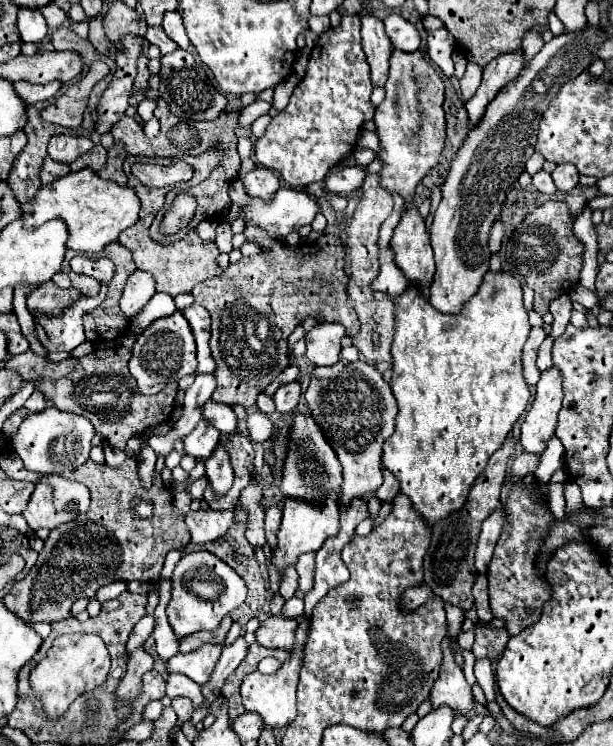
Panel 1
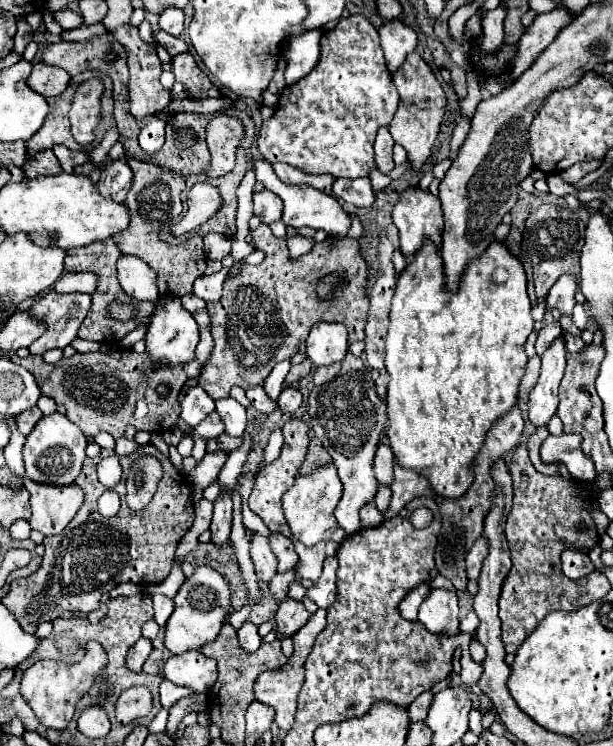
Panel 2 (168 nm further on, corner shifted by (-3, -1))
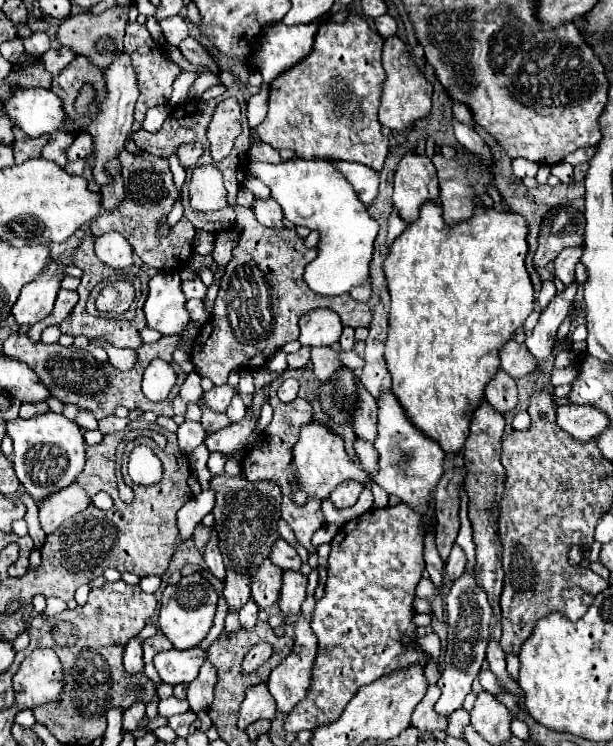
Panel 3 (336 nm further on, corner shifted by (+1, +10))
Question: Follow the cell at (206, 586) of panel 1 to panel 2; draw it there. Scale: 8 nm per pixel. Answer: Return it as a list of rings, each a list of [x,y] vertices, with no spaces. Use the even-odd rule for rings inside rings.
[[[198,565],[194,569],[194,575],[186,577],[178,595],[174,597],[176,609],[168,619],[166,631],[164,631],[166,649],[174,655],[180,655],[190,649],[200,649],[208,641],[214,641],[224,625],[226,615],[230,613],[230,607],[232,607],[230,595],[232,595],[230,583],[224,575],[220,575],[216,569],[210,569],[208,565]]]

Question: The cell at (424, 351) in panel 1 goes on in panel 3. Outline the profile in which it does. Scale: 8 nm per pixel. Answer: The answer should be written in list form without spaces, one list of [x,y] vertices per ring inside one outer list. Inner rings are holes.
[[[434,200],[426,202],[420,210],[418,220],[410,222],[406,226],[406,230],[392,242],[386,260],[384,260],[384,276],[388,282],[388,292],[390,292],[390,330],[388,330],[388,340],[386,340],[386,362],[388,362],[388,372],[392,376],[392,390],[398,396],[398,400],[402,400],[404,410],[408,412],[410,420],[430,438],[434,438],[434,442],[438,442],[442,446],[442,450],[446,454],[456,454],[462,450],[464,440],[468,436],[468,424],[472,418],[472,412],[478,408],[478,404],[484,398],[484,388],[486,382],[492,378],[492,374],[498,372],[500,362],[498,362],[498,348],[508,342],[514,334],[514,330],[522,327],[524,320],[528,318],[528,314],[532,312],[532,302],[534,302],[534,288],[530,282],[530,276],[526,272],[524,266],[524,258],[528,254],[528,222],[508,210],[500,210],[500,208],[486,208],[486,206],[476,206],[472,218],[462,220],[454,226],[448,226],[442,218],[442,206]]]

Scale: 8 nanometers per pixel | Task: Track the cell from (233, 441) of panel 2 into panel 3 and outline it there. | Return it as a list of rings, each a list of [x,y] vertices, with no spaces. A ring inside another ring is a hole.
[[[202,398],[198,400],[198,406],[200,406],[200,410],[202,410],[202,426],[204,426],[204,430],[208,432],[208,434],[212,434],[212,432],[218,432],[220,428],[226,428],[228,424],[230,424],[230,420],[228,420],[228,416],[224,414],[224,412],[214,412],[212,408],[208,408],[204,402],[202,402]]]

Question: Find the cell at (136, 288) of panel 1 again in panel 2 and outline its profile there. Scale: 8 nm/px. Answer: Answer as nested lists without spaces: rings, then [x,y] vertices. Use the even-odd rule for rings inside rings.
[[[124,255],[118,259],[118,281],[124,293],[134,301],[156,301],[158,285],[154,269],[138,257]]]

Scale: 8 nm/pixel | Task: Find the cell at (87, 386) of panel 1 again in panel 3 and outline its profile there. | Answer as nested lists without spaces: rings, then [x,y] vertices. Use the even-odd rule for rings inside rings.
[[[12,332],[4,340],[4,354],[10,358],[18,358],[24,364],[28,364],[38,374],[38,378],[50,388],[54,398],[58,398],[64,404],[76,404],[78,408],[88,408],[94,412],[94,416],[98,420],[112,416],[116,406],[126,406],[128,410],[134,410],[134,408],[152,410],[158,416],[174,416],[172,398],[178,393],[180,384],[186,380],[186,372],[178,364],[174,364],[174,360],[172,360],[172,350],[174,350],[176,342],[178,342],[178,336],[170,334],[170,336],[164,336],[162,340],[158,340],[154,344],[138,348],[138,362],[130,372],[120,372],[120,370],[112,368],[108,362],[98,364],[98,362],[94,362],[94,358],[88,352],[82,352],[82,350],[70,350],[70,348],[60,346],[60,344],[44,344],[44,342],[36,344],[30,340],[28,334],[18,334],[18,332]],[[158,356],[172,364],[172,368],[176,370],[178,377],[173,391],[170,392],[170,396],[164,402],[150,402],[142,394],[140,382],[142,382],[142,374],[144,374],[146,366]]]

